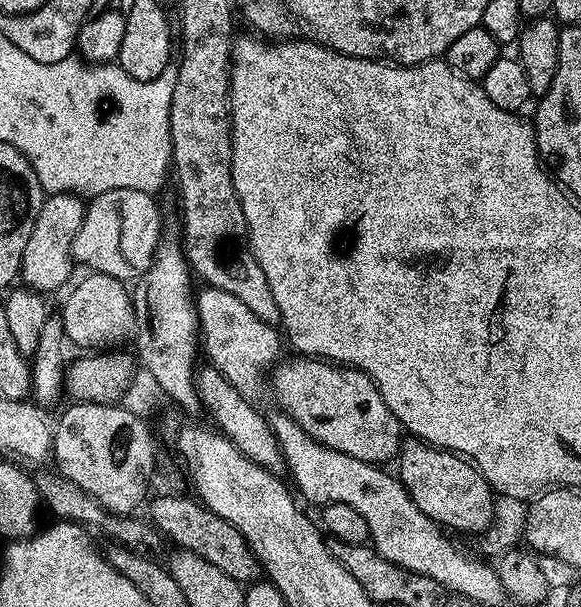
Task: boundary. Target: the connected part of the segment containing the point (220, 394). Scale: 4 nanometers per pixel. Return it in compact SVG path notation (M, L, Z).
M210 363L204 364L204 369L202 366L196 372L195 386L202 412L204 414L207 412L215 420L212 421L214 428L218 429L228 441L231 441L233 447L241 451L241 455L253 459L253 463L257 463L262 469L279 471L284 468L283 453L279 450L279 444L271 430L270 420L266 416L262 417L251 406L252 402L241 395L237 387L233 387L233 383L225 379L225 375L221 375L221 371L217 371Z

